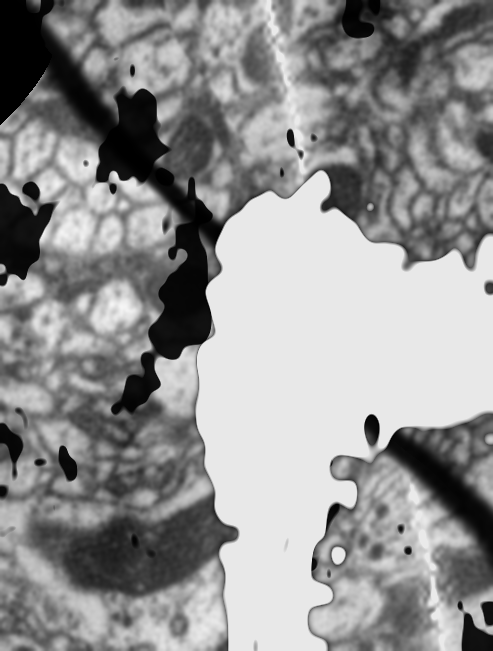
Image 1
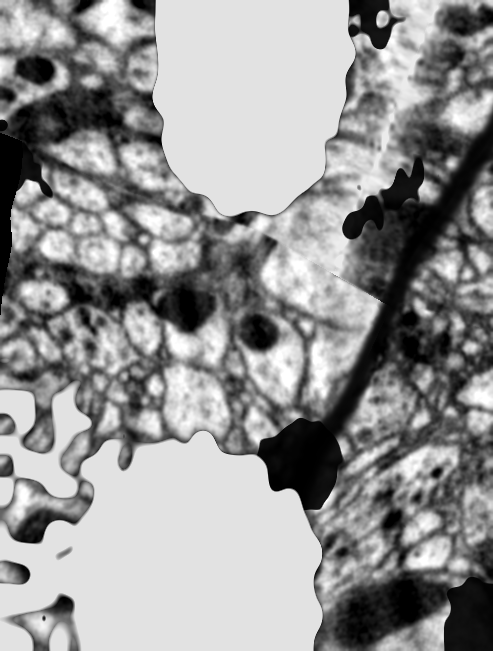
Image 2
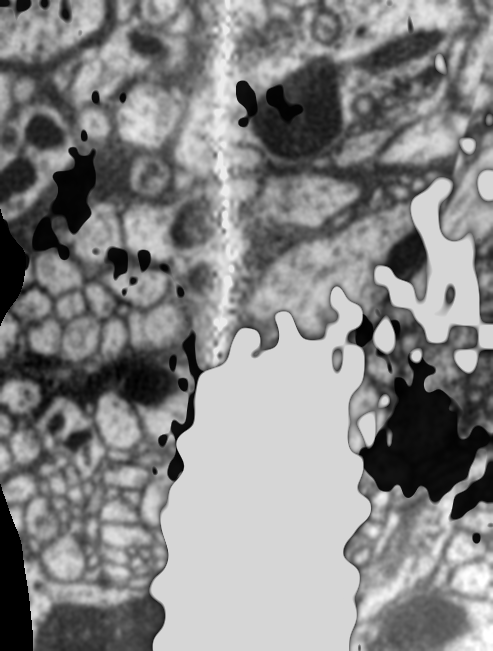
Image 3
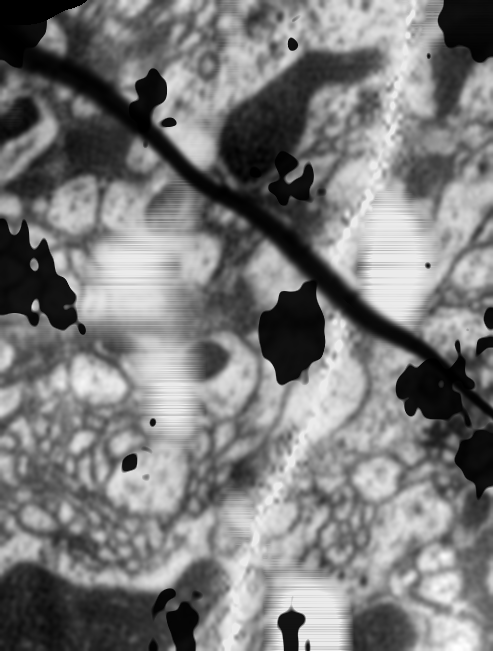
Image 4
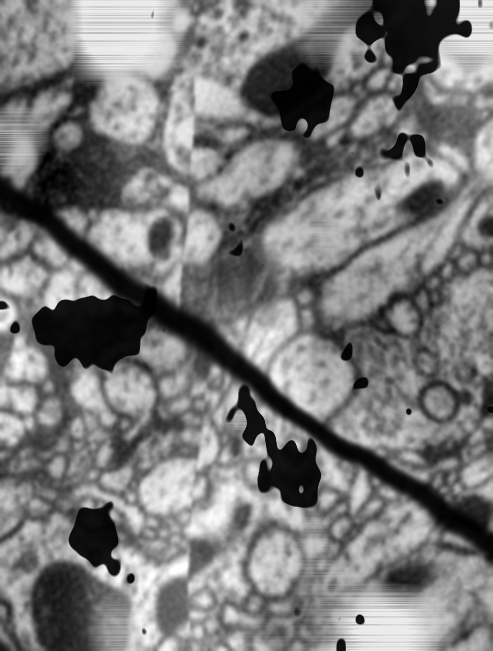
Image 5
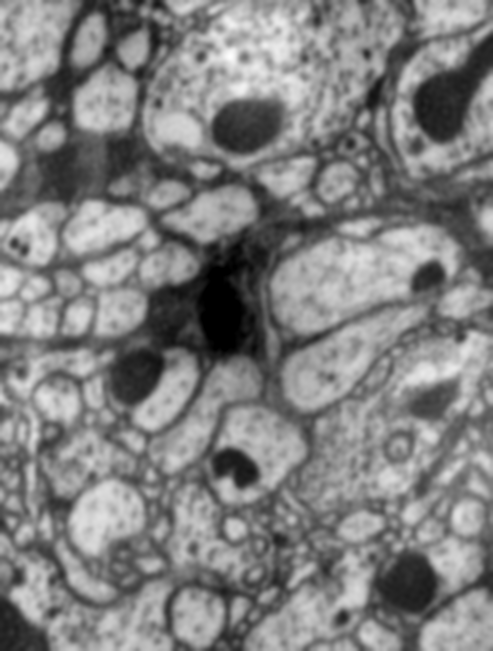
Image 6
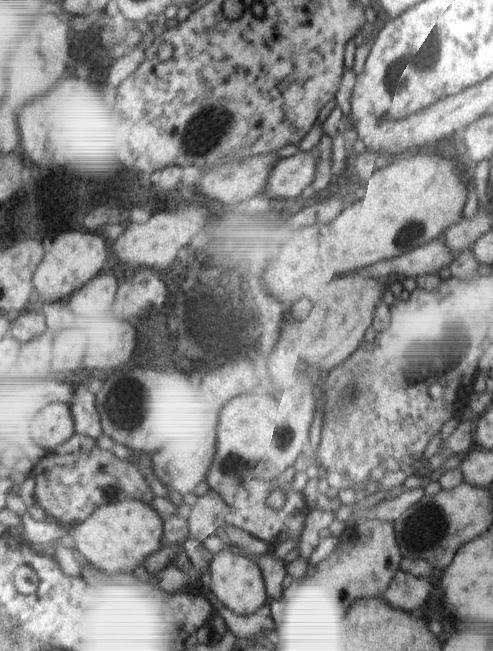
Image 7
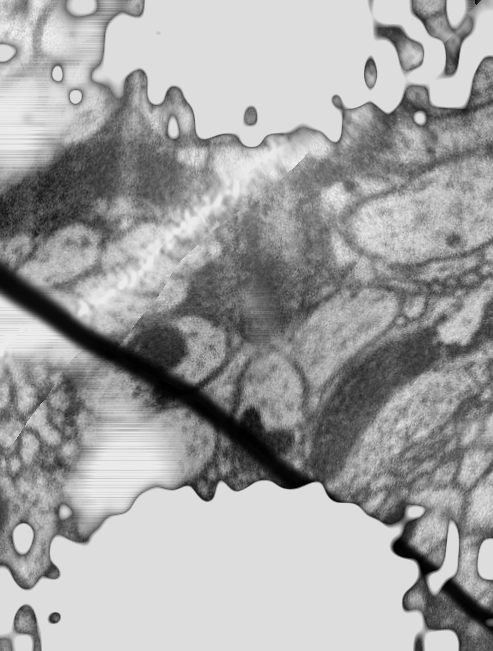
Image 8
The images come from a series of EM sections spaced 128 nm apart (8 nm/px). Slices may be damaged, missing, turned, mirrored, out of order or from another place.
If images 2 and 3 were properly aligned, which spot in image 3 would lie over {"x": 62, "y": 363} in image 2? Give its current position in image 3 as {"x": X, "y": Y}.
{"x": 33, "y": 461}

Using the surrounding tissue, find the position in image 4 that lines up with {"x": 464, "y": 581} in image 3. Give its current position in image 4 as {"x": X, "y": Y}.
{"x": 437, "y": 588}

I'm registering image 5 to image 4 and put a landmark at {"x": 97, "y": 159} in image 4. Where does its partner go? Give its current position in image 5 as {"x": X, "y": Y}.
{"x": 84, "y": 186}

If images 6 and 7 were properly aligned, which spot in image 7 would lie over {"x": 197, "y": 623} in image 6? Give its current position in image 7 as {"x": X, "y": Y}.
{"x": 245, "y": 593}

